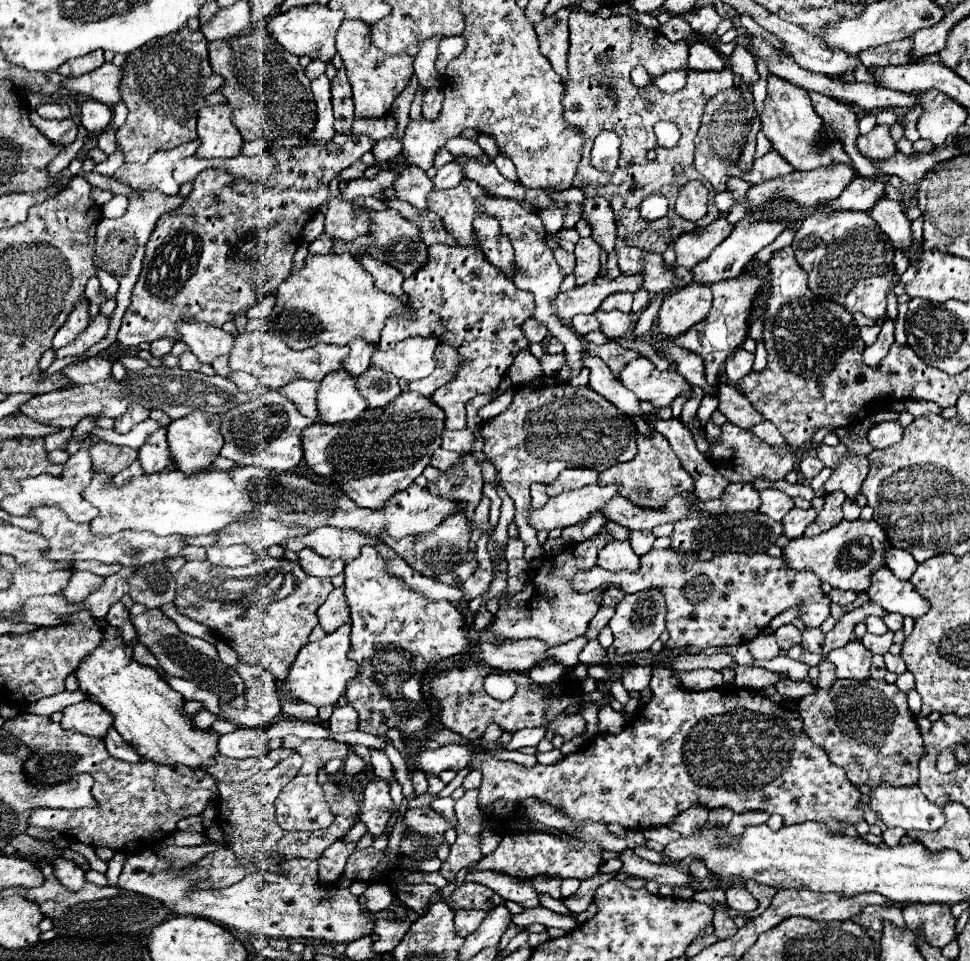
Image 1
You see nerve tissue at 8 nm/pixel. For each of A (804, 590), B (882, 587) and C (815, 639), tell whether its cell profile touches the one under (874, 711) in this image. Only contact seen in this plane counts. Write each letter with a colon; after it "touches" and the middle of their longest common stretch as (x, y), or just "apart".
A: apart
B: apart
C: apart

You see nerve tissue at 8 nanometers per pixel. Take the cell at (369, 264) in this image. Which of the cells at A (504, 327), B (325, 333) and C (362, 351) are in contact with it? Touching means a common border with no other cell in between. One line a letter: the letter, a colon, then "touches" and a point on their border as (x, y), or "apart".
A: touches (404, 290)
B: touches (379, 287)
C: apart

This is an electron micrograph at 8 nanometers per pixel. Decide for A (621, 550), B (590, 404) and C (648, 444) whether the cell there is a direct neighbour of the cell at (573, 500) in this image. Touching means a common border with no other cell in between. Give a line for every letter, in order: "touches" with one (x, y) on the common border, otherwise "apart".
A: apart
B: touches (528, 522)
C: touches (610, 483)

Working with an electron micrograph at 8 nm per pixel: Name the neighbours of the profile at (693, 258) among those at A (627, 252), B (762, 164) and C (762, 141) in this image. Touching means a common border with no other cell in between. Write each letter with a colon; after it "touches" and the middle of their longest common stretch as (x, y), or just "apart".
A: apart
B: apart
C: apart

